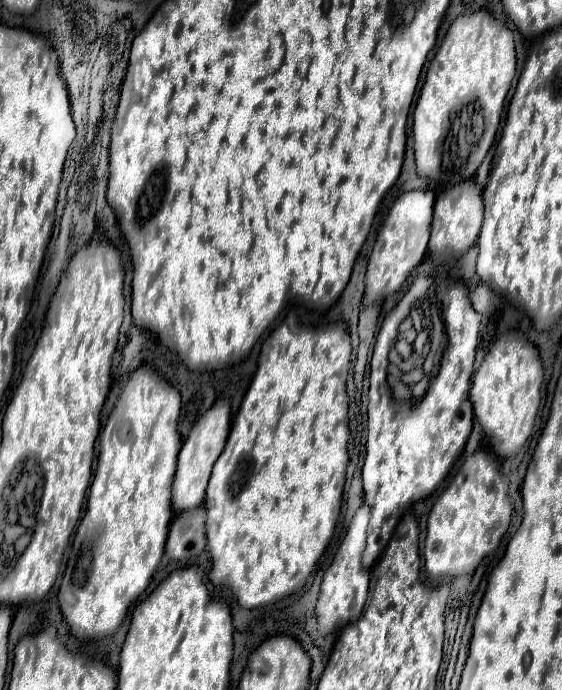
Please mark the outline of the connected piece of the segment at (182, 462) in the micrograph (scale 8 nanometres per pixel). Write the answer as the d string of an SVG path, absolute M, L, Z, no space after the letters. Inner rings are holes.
M217 400L191 428L189 438L185 440L181 452L179 452L179 462L177 462L177 472L173 478L173 510L177 514L181 512L189 512L193 508L199 508L203 504L205 498L205 488L209 484L209 476L211 476L211 468L215 464L215 460L219 458L227 436L231 430L231 404L229 400Z

